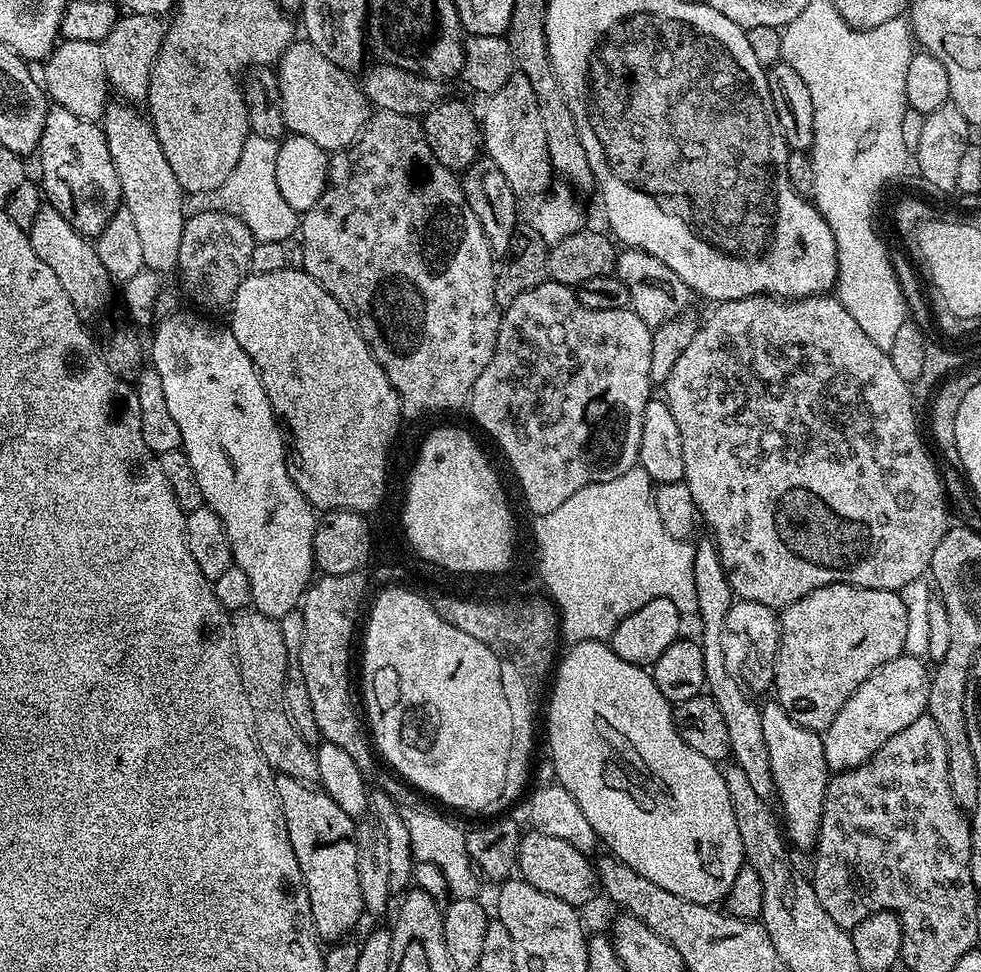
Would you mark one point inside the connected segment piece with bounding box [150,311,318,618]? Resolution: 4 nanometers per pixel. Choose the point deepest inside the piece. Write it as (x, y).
(228, 432)

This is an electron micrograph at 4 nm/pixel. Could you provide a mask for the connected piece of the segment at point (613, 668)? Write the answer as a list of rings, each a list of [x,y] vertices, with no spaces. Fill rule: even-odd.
[[[587,640],[581,644],[572,644],[569,649],[565,656],[563,653],[555,669],[554,679],[550,684],[550,695],[546,700],[548,748],[552,751],[552,768],[557,776],[555,779],[560,786],[570,792],[579,809],[586,814],[586,821],[599,836],[603,847],[608,847],[605,849],[611,855],[626,862],[630,870],[642,874],[642,878],[654,882],[654,886],[662,886],[662,890],[670,890],[670,894],[678,894],[678,898],[683,900],[709,906],[719,905],[734,886],[734,878],[738,878],[741,868],[746,864],[742,850],[742,834],[738,834],[738,822],[734,822],[734,806],[730,800],[730,790],[726,790],[723,771],[718,767],[717,761],[702,758],[698,750],[690,750],[690,746],[682,742],[682,734],[678,734],[672,717],[673,705],[668,703],[662,690],[658,690],[648,668],[639,668],[630,662],[622,662],[622,658],[618,658],[612,647],[602,640]]]

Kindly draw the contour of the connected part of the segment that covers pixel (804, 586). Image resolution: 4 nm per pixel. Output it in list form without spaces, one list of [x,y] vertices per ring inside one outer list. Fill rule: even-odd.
[[[821,294],[821,295],[818,295],[818,296],[803,296],[803,298],[801,298],[801,300],[785,300],[785,299],[783,299],[783,298],[777,298],[777,297],[775,297],[775,296],[765,296],[765,295],[762,295],[762,296],[747,296],[747,297],[746,297],[746,298],[744,298],[744,299],[742,299],[742,300],[726,300],[726,301],[723,301],[723,302],[720,302],[720,303],[717,303],[717,304],[716,304],[716,305],[715,305],[715,307],[713,307],[713,308],[716,308],[716,309],[714,309],[714,310],[713,310],[713,312],[712,312],[712,317],[710,317],[710,318],[709,318],[709,320],[708,320],[708,321],[706,321],[706,322],[705,322],[705,324],[704,324],[704,325],[703,325],[703,324],[702,324],[702,323],[701,323],[701,324],[700,324],[700,325],[699,325],[699,327],[697,327],[697,329],[696,329],[696,333],[695,333],[695,334],[694,334],[694,338],[693,338],[693,341],[692,341],[692,342],[690,342],[690,346],[688,346],[688,347],[686,347],[686,350],[684,350],[684,351],[683,351],[683,352],[682,352],[682,354],[681,354],[681,357],[680,357],[680,358],[678,358],[678,362],[676,362],[676,364],[674,364],[674,368],[673,368],[673,370],[672,370],[672,372],[670,372],[670,376],[669,376],[669,378],[668,378],[668,380],[667,380],[667,383],[666,383],[666,390],[668,390],[668,396],[667,396],[667,395],[666,395],[666,402],[667,402],[667,403],[668,403],[668,404],[669,404],[669,405],[670,405],[670,407],[671,407],[671,408],[672,408],[672,413],[673,413],[673,414],[674,414],[674,422],[678,422],[678,430],[682,430],[682,452],[683,452],[683,458],[684,458],[684,479],[683,479],[683,483],[685,483],[685,484],[687,484],[687,485],[688,485],[688,489],[689,489],[689,490],[690,490],[690,494],[691,494],[691,495],[692,495],[692,502],[693,502],[693,504],[695,504],[695,505],[696,505],[696,511],[697,511],[697,513],[698,513],[698,516],[699,516],[699,519],[700,519],[700,520],[701,520],[701,521],[703,521],[703,523],[704,523],[704,520],[705,520],[705,522],[706,522],[706,523],[708,523],[708,528],[709,528],[709,530],[710,530],[710,531],[712,531],[712,532],[709,532],[709,533],[710,533],[710,536],[711,536],[711,539],[713,539],[713,540],[715,540],[715,541],[716,541],[716,549],[717,549],[717,550],[719,550],[719,552],[720,552],[720,561],[721,561],[721,562],[722,562],[722,564],[723,564],[723,566],[724,566],[724,569],[725,569],[725,570],[726,570],[726,572],[727,572],[727,574],[728,574],[728,581],[729,581],[729,582],[730,582],[730,584],[731,584],[731,586],[732,586],[732,590],[733,590],[733,593],[735,593],[735,595],[736,595],[736,596],[737,596],[737,597],[739,597],[739,599],[742,599],[742,600],[749,600],[749,601],[750,601],[750,602],[762,602],[762,606],[770,606],[770,607],[771,607],[771,608],[774,608],[774,609],[777,609],[777,610],[783,610],[783,609],[786,609],[786,608],[788,608],[788,607],[789,607],[789,606],[790,606],[790,605],[792,605],[792,604],[793,604],[793,603],[794,603],[794,602],[798,602],[798,601],[799,601],[799,600],[801,600],[801,599],[802,599],[802,598],[806,598],[806,594],[810,594],[810,593],[811,593],[811,592],[813,592],[813,591],[814,591],[814,590],[818,590],[818,589],[819,589],[819,588],[821,588],[821,587],[822,587],[822,586],[830,586],[830,585],[831,585],[831,584],[853,584],[853,585],[854,585],[854,586],[858,586],[858,587],[859,587],[859,588],[887,588],[887,589],[889,589],[889,590],[899,590],[899,589],[901,589],[901,588],[904,588],[904,587],[905,587],[905,586],[907,586],[907,584],[909,584],[909,583],[910,583],[910,582],[914,582],[914,581],[915,581],[915,580],[919,580],[919,579],[921,579],[921,577],[923,577],[923,576],[924,576],[924,575],[925,575],[925,573],[927,573],[927,572],[928,572],[928,571],[929,571],[929,569],[931,569],[931,566],[932,566],[932,559],[933,559],[933,558],[934,558],[934,550],[938,550],[938,542],[942,542],[942,538],[943,538],[943,537],[944,537],[944,536],[945,536],[945,534],[947,534],[947,533],[948,533],[948,530],[949,530],[949,527],[950,527],[950,521],[948,521],[948,514],[949,514],[949,515],[950,515],[950,505],[949,505],[949,499],[948,499],[948,497],[947,497],[947,495],[946,495],[946,493],[945,493],[945,487],[944,487],[944,482],[943,482],[943,479],[942,479],[942,472],[941,472],[941,469],[940,469],[940,468],[938,468],[938,469],[936,469],[936,464],[935,464],[935,462],[934,462],[934,461],[932,461],[932,456],[931,456],[931,454],[930,454],[930,453],[928,453],[928,448],[927,448],[927,446],[926,446],[926,445],[924,445],[924,440],[923,440],[923,438],[922,438],[922,437],[920,437],[920,428],[919,428],[919,426],[918,426],[918,425],[916,425],[916,408],[915,408],[915,406],[916,406],[916,407],[917,407],[917,405],[916,405],[916,404],[915,404],[915,403],[914,403],[914,397],[913,397],[913,389],[912,389],[912,388],[911,388],[911,387],[910,387],[910,386],[909,386],[909,384],[908,384],[908,383],[906,383],[906,381],[905,381],[905,380],[904,380],[904,379],[903,379],[903,378],[902,378],[902,377],[901,377],[901,376],[900,376],[900,375],[899,375],[899,374],[898,374],[898,370],[894,370],[894,362],[890,362],[890,358],[889,358],[889,357],[888,357],[888,354],[887,354],[887,351],[885,351],[885,349],[883,349],[883,348],[879,348],[879,347],[878,347],[878,346],[874,346],[874,342],[870,342],[870,338],[866,338],[866,334],[865,334],[865,332],[864,332],[864,331],[862,331],[862,326],[858,326],[858,322],[854,322],[854,318],[850,318],[850,314],[849,314],[849,313],[848,313],[848,312],[847,312],[847,310],[845,310],[845,308],[844,308],[844,307],[842,307],[842,305],[841,305],[841,304],[840,304],[840,301],[839,301],[839,300],[837,300],[837,299],[836,299],[836,297],[835,297],[835,295],[832,295],[832,294]],[[836,348],[848,348],[848,353],[846,353],[846,354],[845,354],[845,356],[844,356],[844,368],[831,368],[831,366],[830,366],[830,365],[828,365],[828,364],[832,364],[832,363],[834,363],[834,362],[835,362],[835,360],[836,360],[836,356],[835,356],[835,352],[836,352]]]

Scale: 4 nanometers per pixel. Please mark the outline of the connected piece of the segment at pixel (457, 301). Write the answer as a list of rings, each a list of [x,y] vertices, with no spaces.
[[[373,111],[364,123],[364,128],[356,135],[355,141],[347,148],[331,153],[328,161],[328,180],[318,202],[314,202],[314,206],[310,206],[310,210],[306,210],[299,217],[298,240],[299,236],[299,263],[303,272],[314,278],[314,282],[318,282],[322,290],[329,292],[338,302],[338,306],[342,306],[348,319],[355,324],[358,334],[372,351],[372,357],[382,366],[386,378],[390,378],[394,390],[400,396],[400,407],[405,417],[420,416],[423,412],[440,412],[443,408],[456,408],[459,404],[469,403],[474,382],[478,382],[478,374],[482,374],[482,370],[490,366],[490,358],[494,358],[498,342],[502,312],[496,307],[494,298],[497,269],[494,264],[492,268],[494,257],[488,239],[478,218],[474,218],[474,210],[470,210],[466,202],[457,173],[451,172],[446,166],[442,166],[442,162],[438,162],[438,158],[434,158],[424,137],[421,121],[417,117]]]

